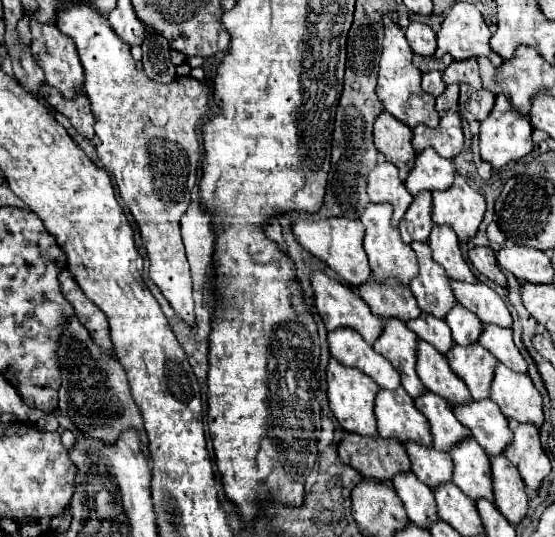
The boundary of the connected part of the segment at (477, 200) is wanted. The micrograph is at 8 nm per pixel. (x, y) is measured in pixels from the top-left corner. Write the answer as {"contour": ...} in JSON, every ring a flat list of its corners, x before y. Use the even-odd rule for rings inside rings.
{"contour":[[456,175,454,183,446,191,434,191,434,223,450,225,460,243,468,243,482,223,486,203,484,197,474,191,462,175]]}

